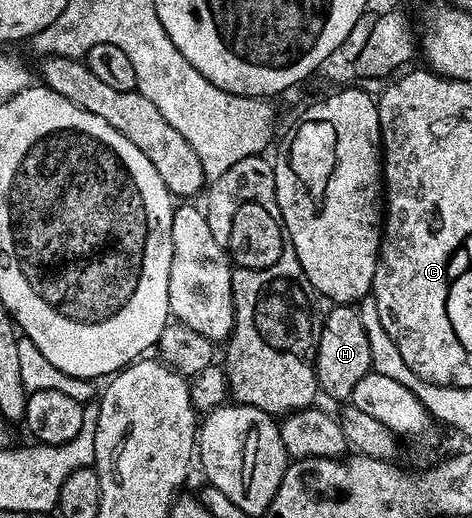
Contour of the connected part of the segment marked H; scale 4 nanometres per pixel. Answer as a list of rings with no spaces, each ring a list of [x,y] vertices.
[[[335,304],[332,309],[331,313],[326,313],[323,322],[321,338],[315,355],[315,373],[317,374],[319,391],[324,397],[327,395],[331,400],[347,402],[350,401],[353,386],[357,386],[357,382],[361,382],[361,378],[365,378],[365,374],[372,371],[369,338],[365,338],[365,326],[361,326],[358,307],[351,304]]]

